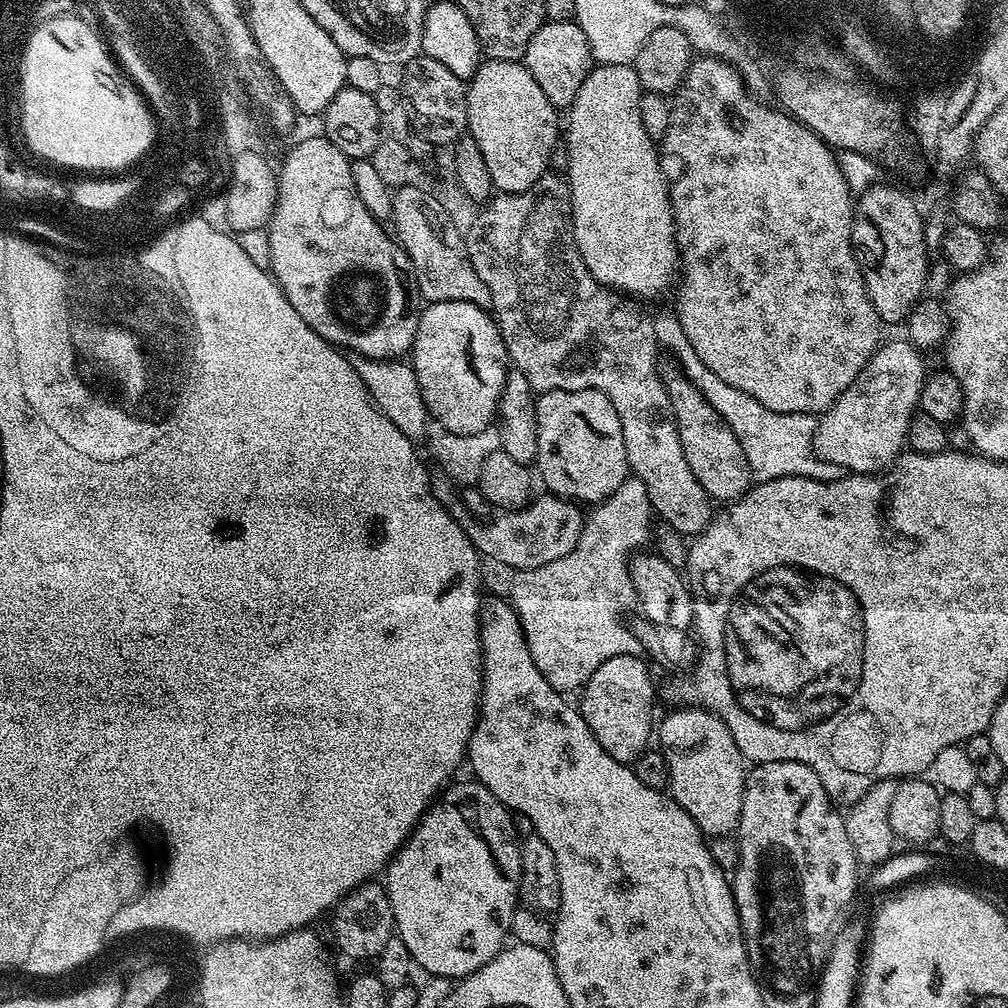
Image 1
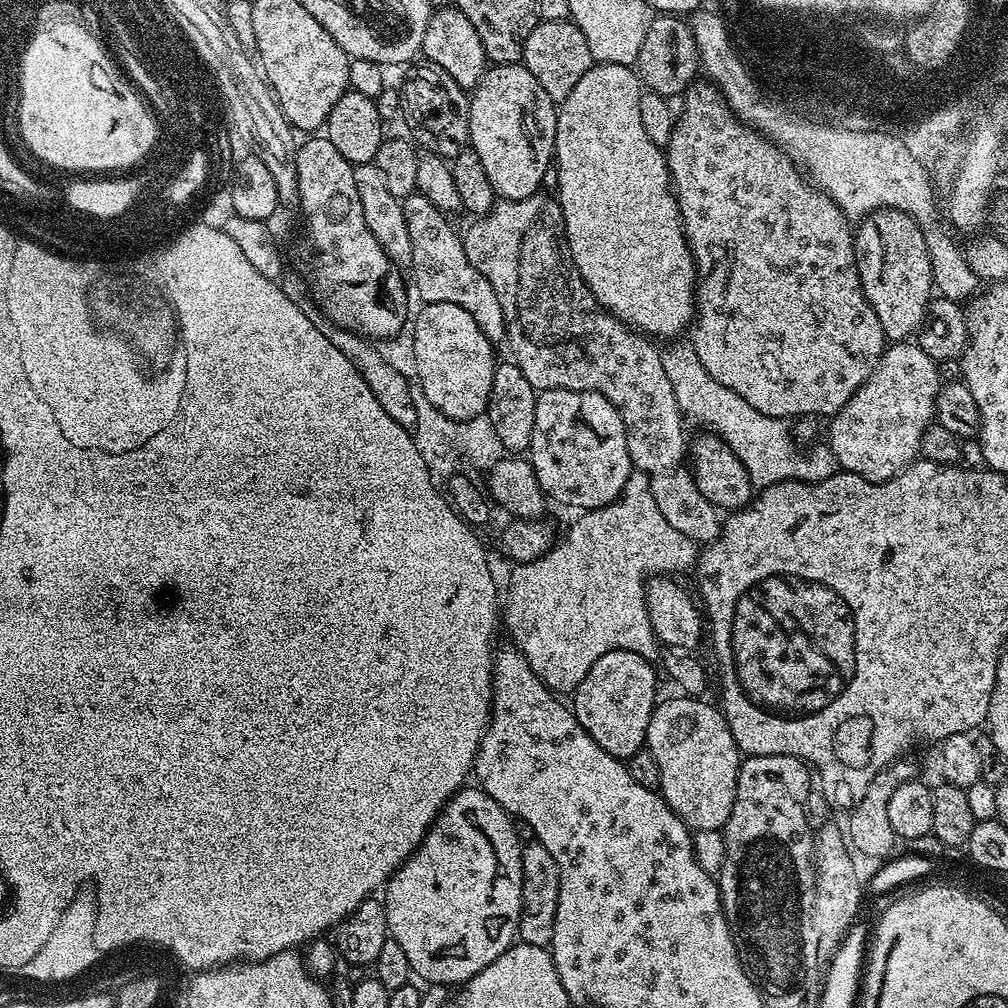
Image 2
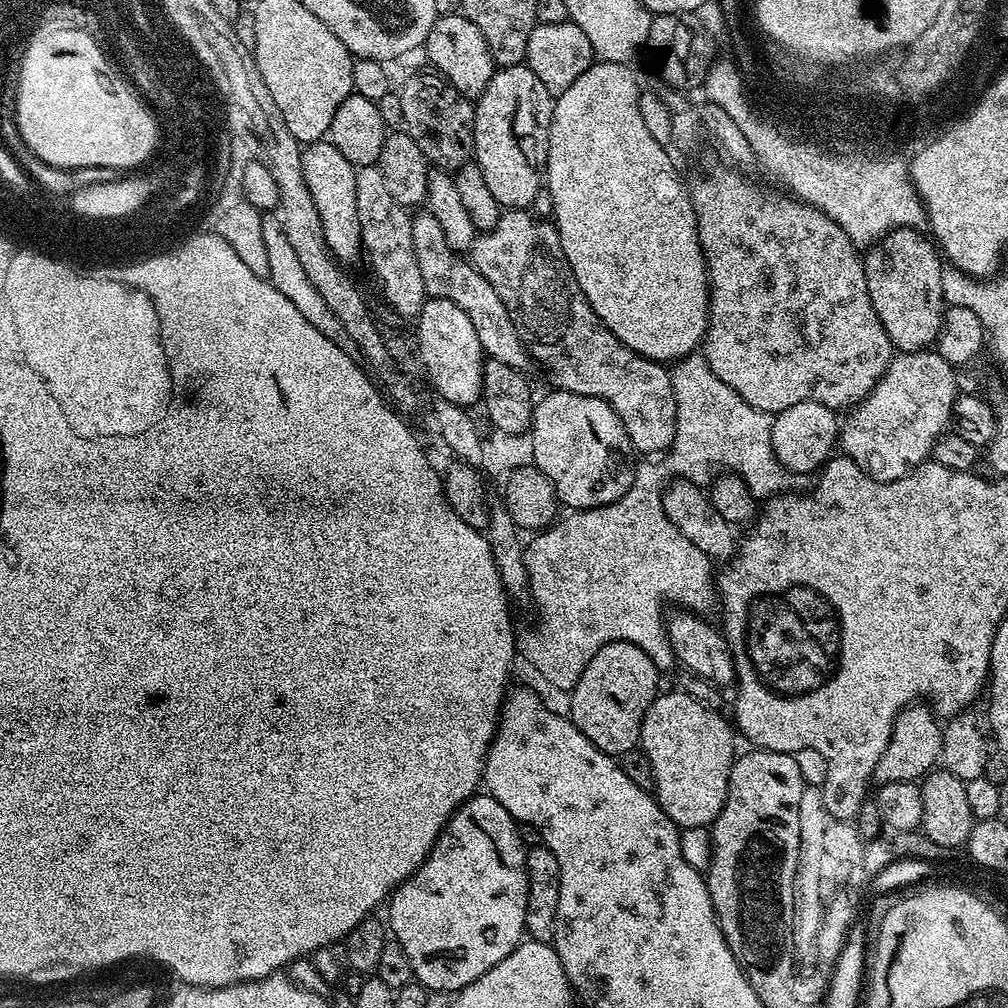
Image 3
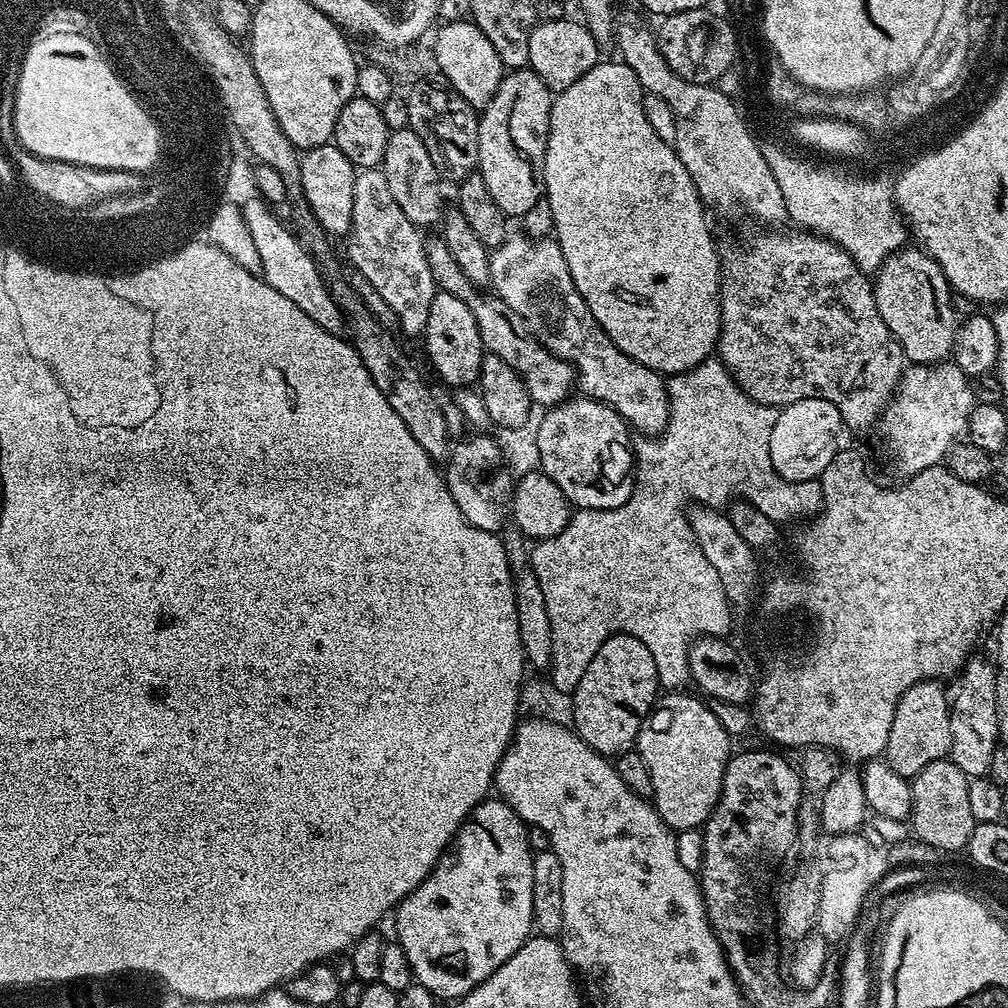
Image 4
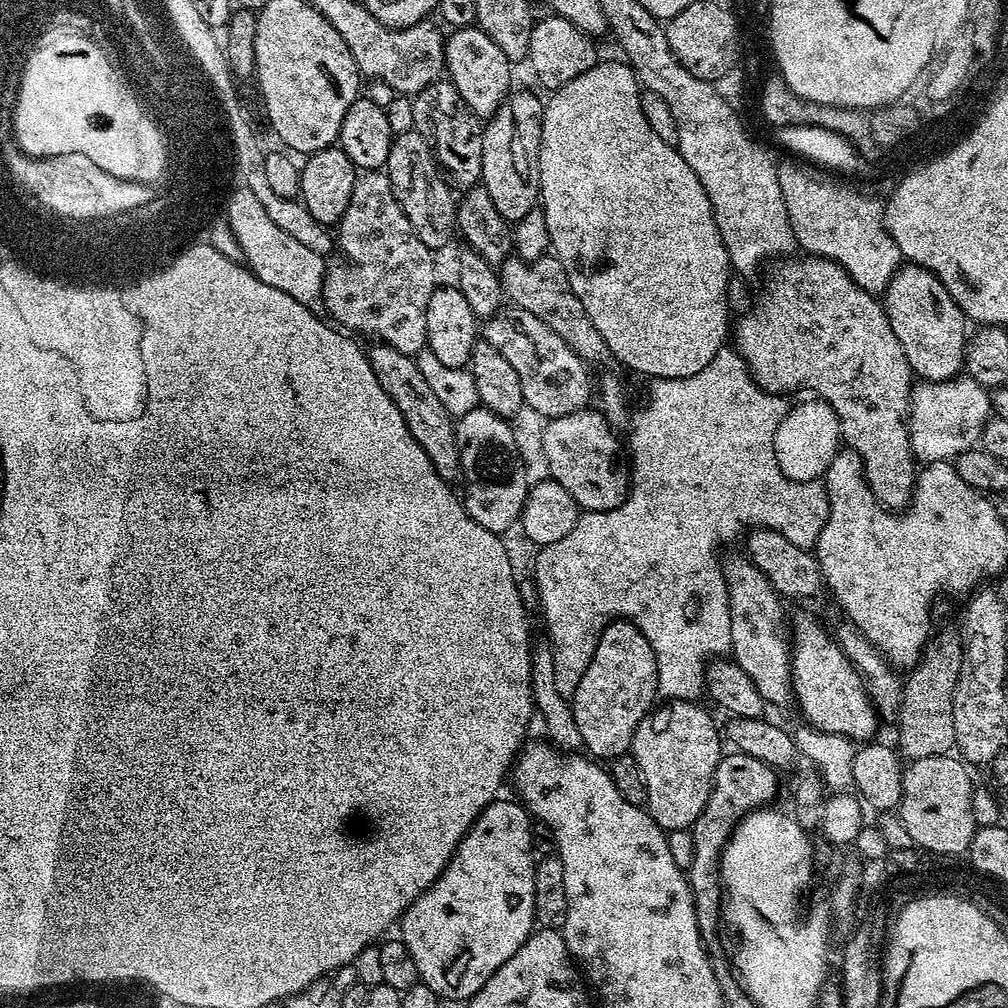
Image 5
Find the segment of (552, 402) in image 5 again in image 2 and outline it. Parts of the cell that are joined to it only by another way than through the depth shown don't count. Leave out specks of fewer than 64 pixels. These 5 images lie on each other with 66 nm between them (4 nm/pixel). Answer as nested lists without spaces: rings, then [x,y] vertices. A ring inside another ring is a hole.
[[[421,194],[403,197],[406,214],[406,231],[410,234],[410,254],[412,263],[410,271],[416,279],[416,292],[424,304],[434,302],[454,302],[454,306],[462,306],[474,322],[493,342],[503,341],[508,335],[506,318],[502,314],[502,305],[498,303],[498,294],[494,294],[494,286],[470,266],[470,258],[466,258],[464,241],[461,233],[452,226],[449,217]]]

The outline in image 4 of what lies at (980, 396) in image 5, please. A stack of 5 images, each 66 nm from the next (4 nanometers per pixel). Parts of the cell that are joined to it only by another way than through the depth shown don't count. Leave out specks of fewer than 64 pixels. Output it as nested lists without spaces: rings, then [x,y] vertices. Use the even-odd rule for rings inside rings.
[[[951,362],[913,364],[905,367],[896,392],[878,421],[880,436],[888,443],[892,464],[907,478],[927,468],[937,467],[948,448],[968,431],[974,397],[970,377]]]

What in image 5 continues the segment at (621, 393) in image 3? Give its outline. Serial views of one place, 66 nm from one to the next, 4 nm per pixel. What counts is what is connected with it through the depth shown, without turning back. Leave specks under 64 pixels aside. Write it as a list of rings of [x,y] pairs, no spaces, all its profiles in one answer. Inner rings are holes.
[[[545,254],[536,260],[521,260],[519,258],[509,258],[499,265],[498,273],[500,284],[503,288],[503,295],[513,300],[516,308],[526,310],[534,314],[534,318],[540,318],[558,334],[569,346],[580,355],[581,360],[593,362],[592,360],[609,359],[606,342],[602,342],[602,334],[594,330],[594,322],[582,310],[582,302],[570,290],[570,282],[566,278],[566,270],[556,261],[555,255]]]

